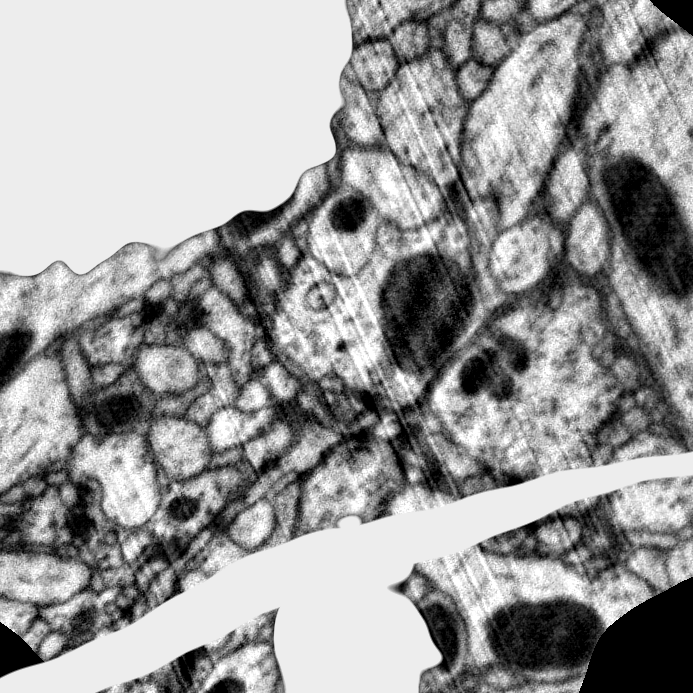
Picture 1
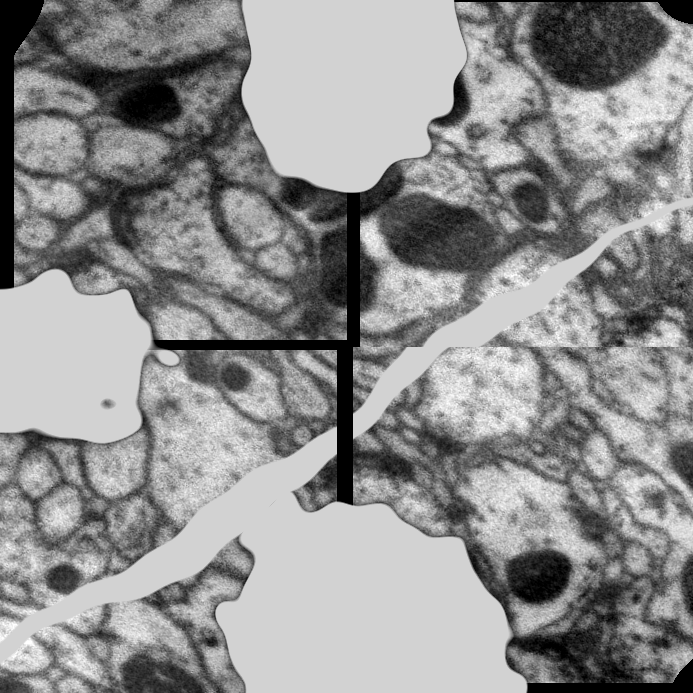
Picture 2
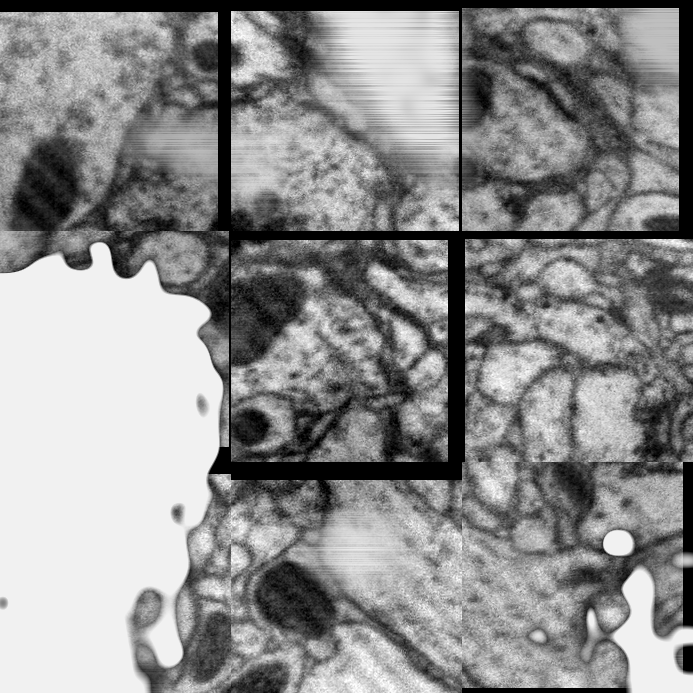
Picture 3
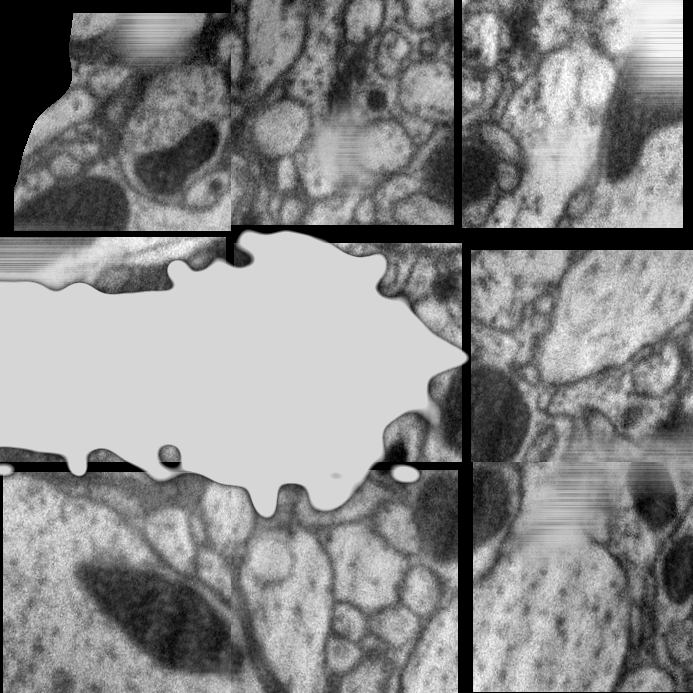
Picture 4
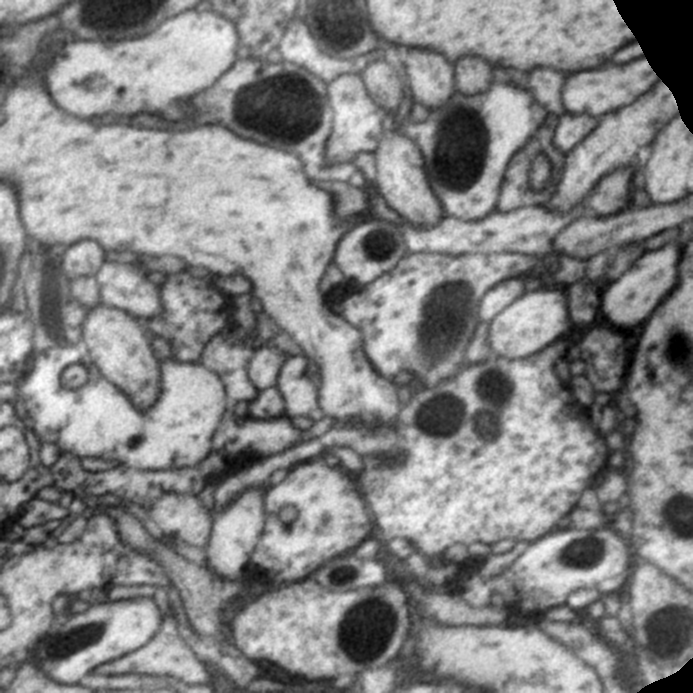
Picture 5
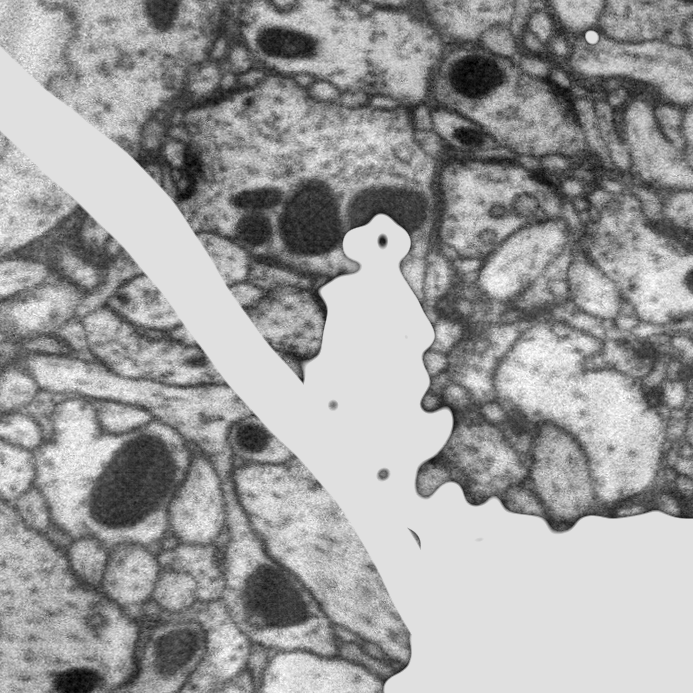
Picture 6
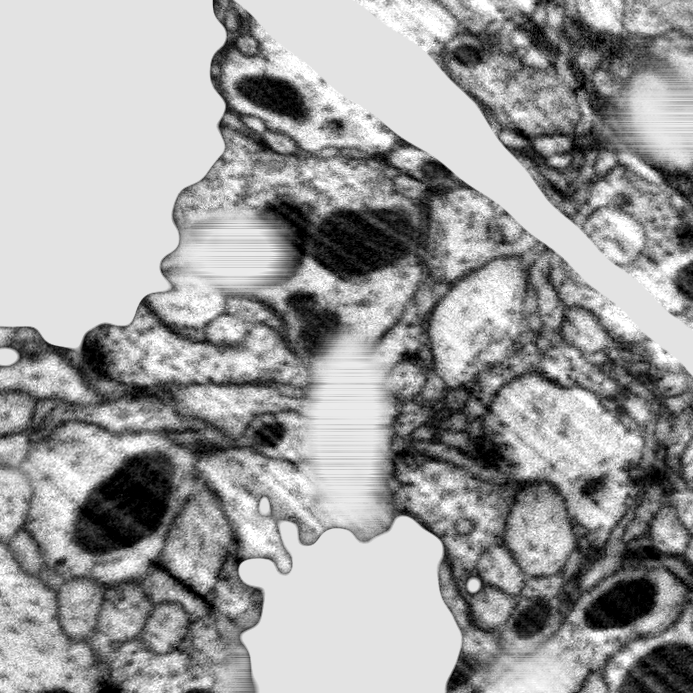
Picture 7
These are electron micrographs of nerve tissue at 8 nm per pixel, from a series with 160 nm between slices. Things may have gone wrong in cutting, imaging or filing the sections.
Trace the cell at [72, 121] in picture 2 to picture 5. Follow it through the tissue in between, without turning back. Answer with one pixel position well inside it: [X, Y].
[686, 155]

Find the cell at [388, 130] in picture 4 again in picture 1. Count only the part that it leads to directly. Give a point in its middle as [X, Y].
[179, 448]

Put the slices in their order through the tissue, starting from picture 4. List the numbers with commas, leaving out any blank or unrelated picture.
4, 1, 3, 5, 6, 7, 2

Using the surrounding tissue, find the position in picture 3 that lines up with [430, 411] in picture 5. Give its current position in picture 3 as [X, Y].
[291, 258]

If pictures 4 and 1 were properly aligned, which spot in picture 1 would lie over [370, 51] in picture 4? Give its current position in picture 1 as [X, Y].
[164, 556]

